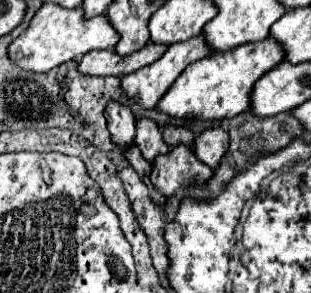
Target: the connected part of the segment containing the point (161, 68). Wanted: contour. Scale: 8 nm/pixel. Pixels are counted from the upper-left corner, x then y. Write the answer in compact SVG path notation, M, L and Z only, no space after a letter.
M204 34L192 36L190 40L184 40L184 42L170 44L170 48L166 50L166 54L164 54L160 60L152 62L150 66L144 66L142 70L136 70L134 74L124 76L124 78L122 78L122 88L124 88L124 92L126 92L130 98L134 98L142 108L156 108L156 104L160 102L160 98L170 90L170 86L176 82L176 78L182 74L182 70L184 70L188 64L192 64L192 62L208 56L210 52L212 52L212 50L210 50Z

